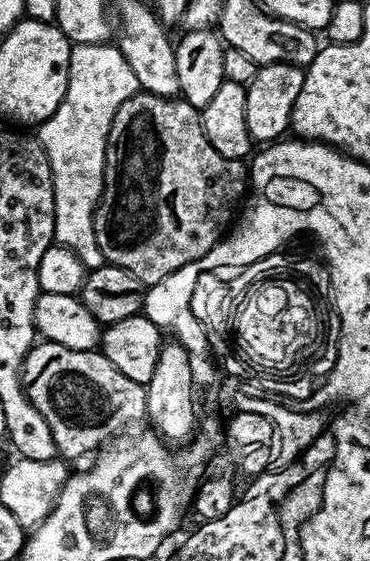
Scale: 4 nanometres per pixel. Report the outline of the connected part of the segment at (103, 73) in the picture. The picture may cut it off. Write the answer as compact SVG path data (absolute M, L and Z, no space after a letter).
M103 42L74 45L69 51L67 92L59 108L55 108L51 117L40 123L35 134L41 142L41 147L47 152L47 160L53 173L53 236L56 245L71 248L71 252L79 256L86 271L106 265L103 252L99 248L99 240L95 240L93 214L97 211L97 201L101 199L101 193L105 191L105 149L109 146L109 129L115 120L115 112L119 112L126 100L137 93L139 87L135 80L135 72L131 72L131 64L127 64L120 45Z

